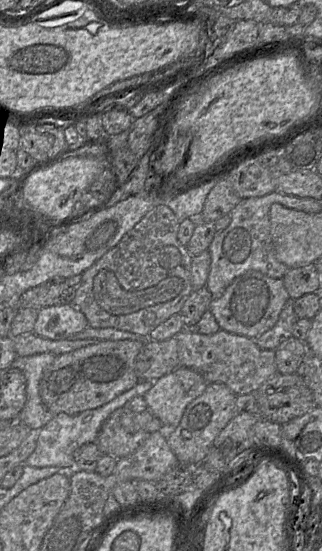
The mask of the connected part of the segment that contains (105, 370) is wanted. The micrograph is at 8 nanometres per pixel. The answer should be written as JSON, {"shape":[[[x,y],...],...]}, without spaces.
{"shape":[[[144,340],[99,341],[96,344],[56,356],[46,367],[40,381],[40,396],[54,415],[75,415],[98,408],[134,387],[139,379],[135,373],[135,359]]]}

